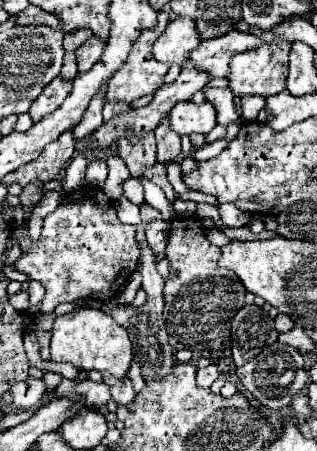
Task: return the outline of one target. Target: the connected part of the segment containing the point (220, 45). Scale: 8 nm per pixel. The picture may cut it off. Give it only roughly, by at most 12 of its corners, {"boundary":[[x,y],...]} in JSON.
{"boundary":[[230,30],[202,42],[190,62],[212,76],[230,74],[230,58],[258,46],[252,34]]}

